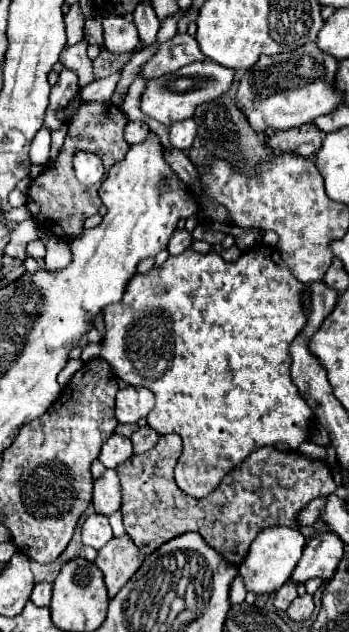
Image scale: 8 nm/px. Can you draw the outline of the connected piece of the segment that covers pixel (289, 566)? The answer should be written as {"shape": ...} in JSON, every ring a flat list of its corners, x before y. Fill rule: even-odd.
{"shape":[[292,527,262,529,258,533,258,537,252,541,244,563,238,567,246,589,256,595,278,591,292,575,292,569,296,567,296,563,304,551,304,545,306,545,306,539,302,537,302,533,298,529,292,529]]}

